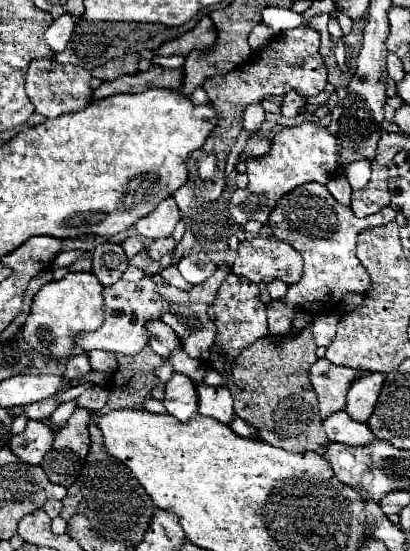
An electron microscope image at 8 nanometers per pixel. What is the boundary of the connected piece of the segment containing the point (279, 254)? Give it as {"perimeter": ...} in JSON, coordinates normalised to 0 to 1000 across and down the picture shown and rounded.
{"perimeter":[[[620,430],[620,434],[590,437],[576,459],[580,463],[566,481],[566,495],[600,503],[615,514],[639,514],[639,510],[663,514],[668,506],[683,506],[698,517],[717,517],[737,506],[737,485],[741,485],[737,466],[698,437],[683,437],[673,430]]]}

